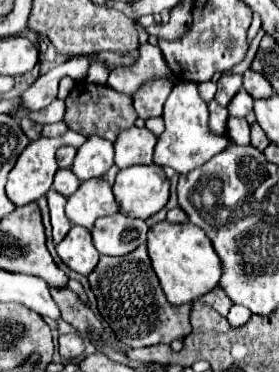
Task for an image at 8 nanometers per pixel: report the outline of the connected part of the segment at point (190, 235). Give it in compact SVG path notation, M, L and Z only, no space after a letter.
M156 222L148 230L148 256L152 262L152 268L160 280L160 286L168 298L170 304L186 304L194 302L196 298L204 296L212 288L218 286L220 280L220 260L212 248L212 242L206 238L206 234L190 224L174 224L174 222Z

